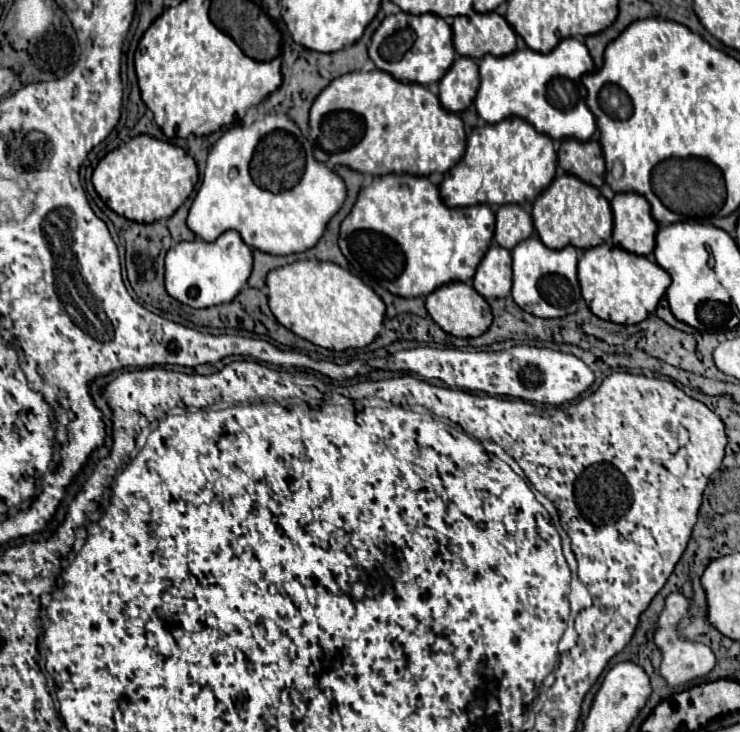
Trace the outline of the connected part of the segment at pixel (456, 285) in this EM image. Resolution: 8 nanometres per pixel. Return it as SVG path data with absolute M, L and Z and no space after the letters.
M452 282L452 284L440 286L436 292L432 292L426 298L426 310L444 332L458 338L480 336L492 324L492 312L490 312L488 302L470 284L464 284L464 282Z

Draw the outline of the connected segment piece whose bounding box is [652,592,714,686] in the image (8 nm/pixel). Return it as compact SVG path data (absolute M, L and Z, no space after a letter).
M672 592L668 598L666 598L666 604L664 604L664 610L658 618L658 626L654 628L654 636L652 636L652 642L654 646L660 650L662 654L662 664L660 664L660 672L662 676L666 678L666 682L670 686L678 686L678 684L684 684L684 682L690 682L690 680L696 680L700 676L706 676L712 668L714 668L714 652L706 646L706 644L700 644L700 642L690 642L686 638L680 636L680 630L678 630L678 622L680 618L688 612L688 598L680 592Z

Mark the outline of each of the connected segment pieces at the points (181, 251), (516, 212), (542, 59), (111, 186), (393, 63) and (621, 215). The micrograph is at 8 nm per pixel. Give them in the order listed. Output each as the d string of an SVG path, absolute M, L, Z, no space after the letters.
M228 230L214 242L200 238L180 242L166 254L166 290L178 302L192 308L208 308L234 300L252 272L252 252L238 232Z
M504 204L496 212L496 228L494 228L494 238L496 242L512 250L518 242L530 238L534 234L532 218L518 206L518 204Z
M576 38L562 40L548 54L540 54L530 48L516 50L506 56L488 54L482 58L478 68L480 88L474 106L482 120L494 124L504 118L518 116L554 140L590 140L596 132L596 120L584 102L586 88L582 84L582 76L592 70L592 58L588 48Z
M140 134L106 154L92 174L92 184L104 204L116 214L138 224L170 218L192 194L196 180L196 162L180 146L146 134Z
M398 12L382 20L368 46L368 56L378 70L392 74L396 80L404 84L416 82L428 86L432 82L438 82L444 76L444 72L448 72L448 68L454 62L456 50L452 44L452 30L444 22L444 18L436 14L414 16Z
M634 192L616 194L610 206L614 214L614 244L638 256L652 256L658 226L644 196Z

